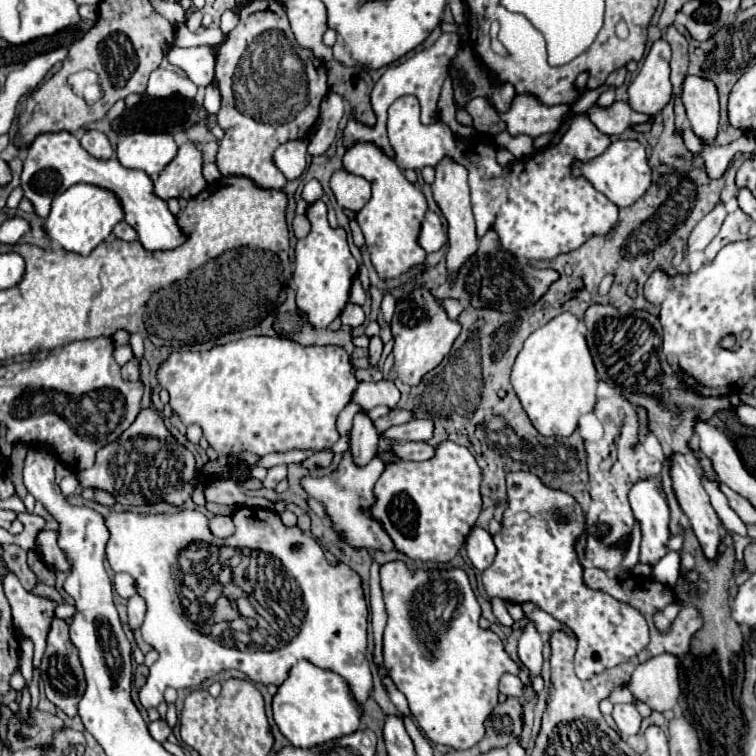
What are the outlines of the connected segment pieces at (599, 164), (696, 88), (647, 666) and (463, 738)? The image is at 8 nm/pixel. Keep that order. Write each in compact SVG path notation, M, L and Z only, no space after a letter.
M634 139L614 141L606 149L604 155L592 159L590 163L586 163L586 165L574 163L572 173L576 173L576 175L582 173L600 193L604 193L618 207L634 205L648 191L648 187L652 185L652 169L650 169L648 159L646 159L646 149L640 141L634 141Z
M688 75L682 89L682 101L694 135L700 137L706 145L714 143L720 119L718 93L714 83L702 77Z
M664 653L640 663L632 673L628 689L656 711L668 711L680 695L680 657Z
M388 561L380 567L380 585L388 613L384 629L384 665L392 681L406 695L410 713L430 741L452 749L470 749L484 737L484 723L498 705L500 677L504 673L520 675L518 663L504 651L502 639L496 633L478 625L482 609L472 591L468 573L462 567L412 571L404 561Z

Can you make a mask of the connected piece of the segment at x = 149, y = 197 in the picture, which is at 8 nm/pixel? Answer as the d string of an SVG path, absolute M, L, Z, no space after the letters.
M58 131L58 133L40 133L26 147L24 169L20 175L20 187L24 189L24 199L34 205L34 213L42 219L50 213L50 203L56 195L64 193L74 183L92 183L106 187L116 193L124 207L124 219L138 233L138 241L146 251L168 251L182 245L188 235L180 229L176 217L168 211L166 203L152 193L152 181L144 171L134 171L122 167L116 157L108 161L94 159L76 139L74 133Z

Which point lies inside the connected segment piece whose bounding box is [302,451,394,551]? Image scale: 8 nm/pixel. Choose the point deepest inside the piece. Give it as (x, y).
(343, 492)

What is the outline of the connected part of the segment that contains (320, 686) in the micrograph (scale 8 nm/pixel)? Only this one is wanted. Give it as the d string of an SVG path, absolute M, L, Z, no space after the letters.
M300 659L290 669L286 681L278 687L278 693L272 699L272 715L280 733L294 747L302 749L358 731L362 713L364 709L354 699L348 681L330 669L316 667L308 659Z

